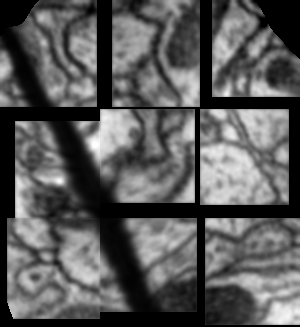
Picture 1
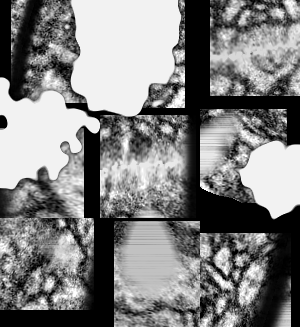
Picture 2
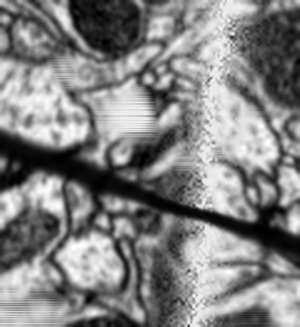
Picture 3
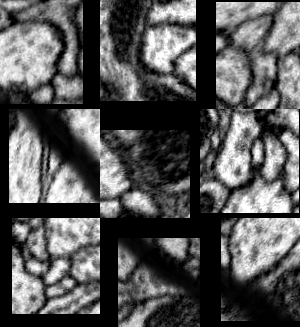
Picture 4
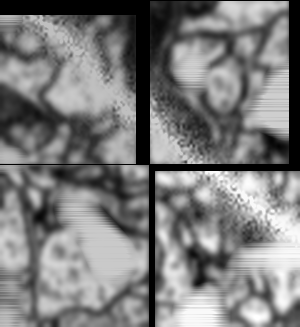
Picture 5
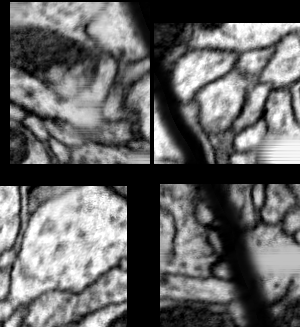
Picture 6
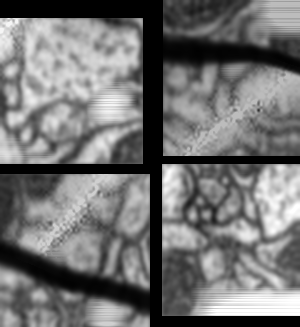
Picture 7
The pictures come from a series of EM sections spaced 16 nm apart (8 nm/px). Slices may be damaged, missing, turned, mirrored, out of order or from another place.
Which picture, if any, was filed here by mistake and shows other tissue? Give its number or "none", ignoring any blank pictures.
2

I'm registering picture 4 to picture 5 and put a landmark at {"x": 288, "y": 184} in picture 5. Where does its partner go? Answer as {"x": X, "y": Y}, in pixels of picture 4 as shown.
{"x": 267, "y": 161}

